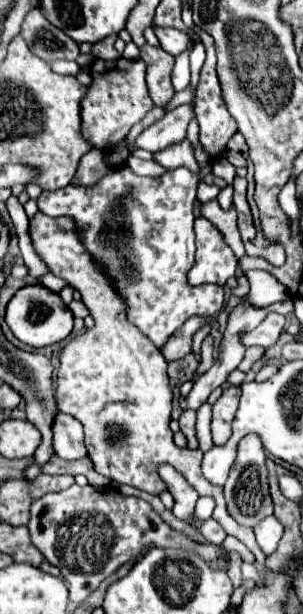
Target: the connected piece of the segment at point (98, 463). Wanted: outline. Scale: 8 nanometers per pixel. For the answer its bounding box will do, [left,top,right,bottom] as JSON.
[28,212,266,566]

